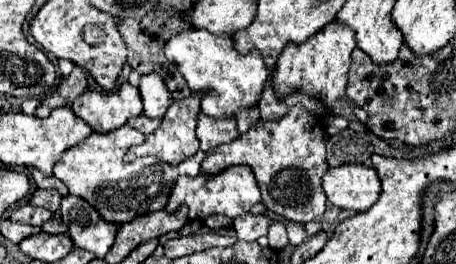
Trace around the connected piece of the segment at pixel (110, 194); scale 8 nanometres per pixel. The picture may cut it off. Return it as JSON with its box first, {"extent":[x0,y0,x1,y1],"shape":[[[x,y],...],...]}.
{"extent":[54,124,206,224],"shape":[[[126,124],[108,134],[92,132],[84,142],[60,154],[60,160],[56,162],[54,168],[54,176],[68,186],[70,194],[90,202],[104,220],[114,224],[124,224],[130,222],[134,216],[164,210],[174,180],[178,176],[196,176],[196,172],[200,172],[200,164],[206,154],[198,150],[194,156],[180,162],[178,166],[158,162],[152,156],[124,164],[124,154],[128,146],[144,142],[144,138],[146,136],[140,130],[130,128]]]}

